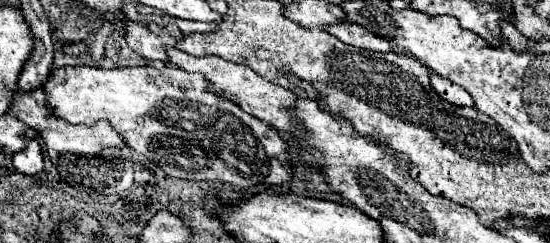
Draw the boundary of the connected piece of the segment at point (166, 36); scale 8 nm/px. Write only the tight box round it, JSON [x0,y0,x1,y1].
[122,16,182,62]

